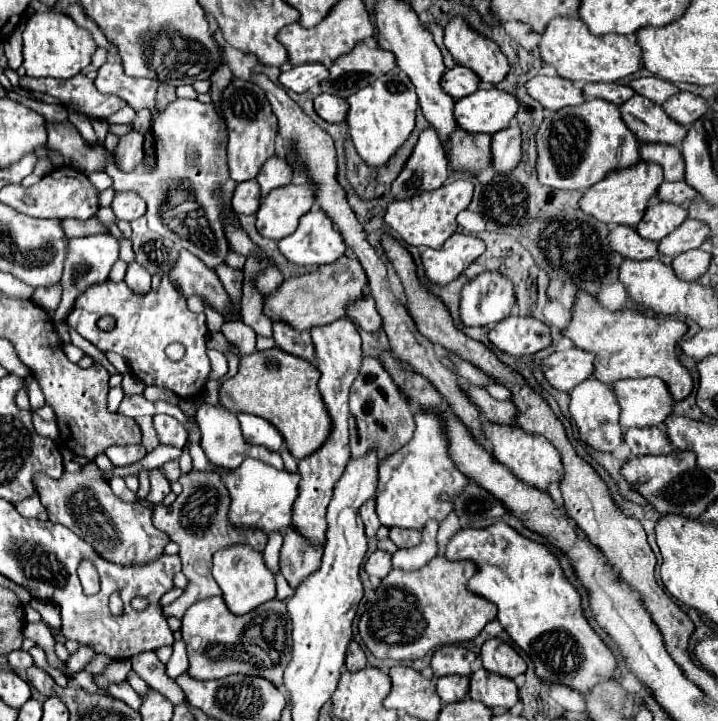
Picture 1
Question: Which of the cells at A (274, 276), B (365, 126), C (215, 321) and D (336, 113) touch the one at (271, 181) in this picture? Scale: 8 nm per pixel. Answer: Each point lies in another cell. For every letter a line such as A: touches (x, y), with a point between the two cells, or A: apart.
A: apart
B: apart
C: apart
D: apart

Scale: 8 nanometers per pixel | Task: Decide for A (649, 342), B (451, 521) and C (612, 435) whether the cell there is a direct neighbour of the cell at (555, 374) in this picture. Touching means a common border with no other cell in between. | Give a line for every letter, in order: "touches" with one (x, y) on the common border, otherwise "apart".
A: touches (594, 358)
B: apart
C: touches (580, 383)

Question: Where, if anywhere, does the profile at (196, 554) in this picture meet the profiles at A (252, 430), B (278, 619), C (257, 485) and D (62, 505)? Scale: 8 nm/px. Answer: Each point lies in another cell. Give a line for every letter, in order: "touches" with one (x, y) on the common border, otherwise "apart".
A: apart
B: touches (199, 600)
C: touches (229, 507)
D: touches (157, 527)

